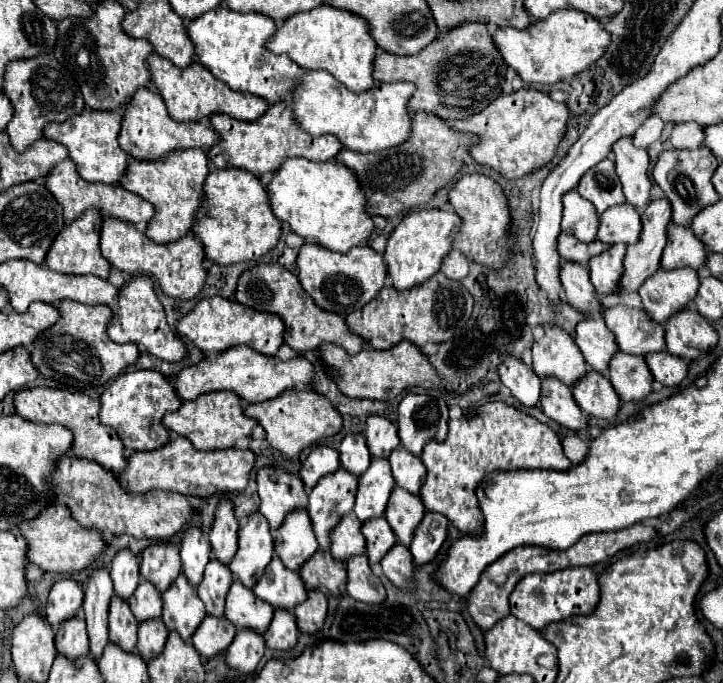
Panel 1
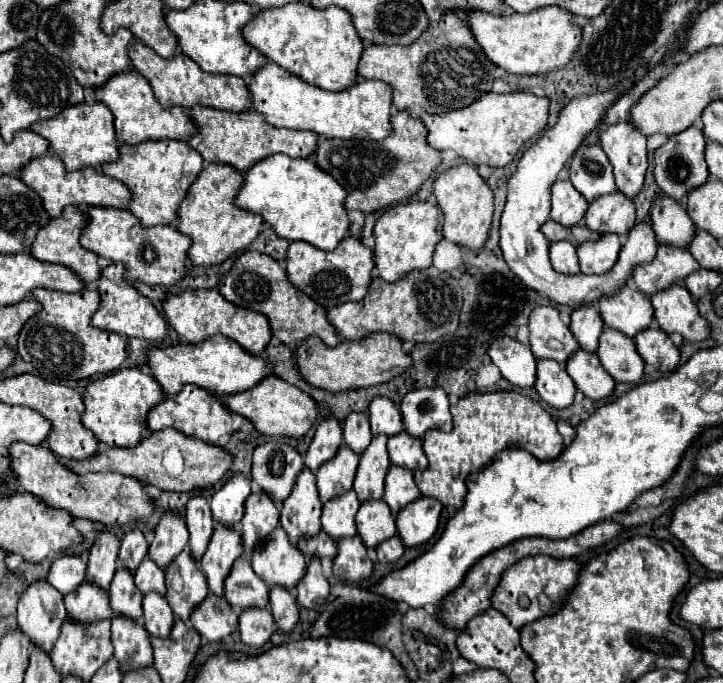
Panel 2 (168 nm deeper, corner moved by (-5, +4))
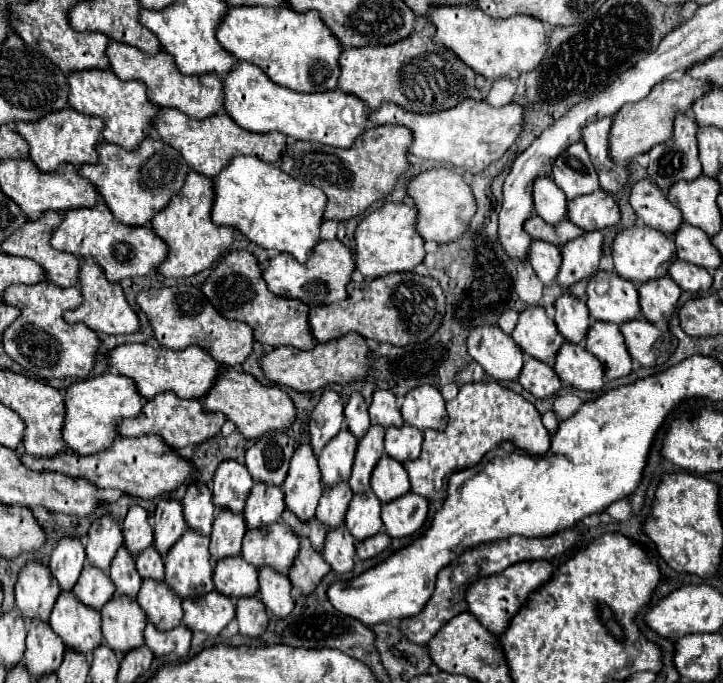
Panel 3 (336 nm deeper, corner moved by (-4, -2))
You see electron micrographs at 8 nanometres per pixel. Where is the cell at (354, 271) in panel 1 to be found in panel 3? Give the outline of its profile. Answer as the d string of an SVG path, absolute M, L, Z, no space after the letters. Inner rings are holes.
M322 240L306 264L298 264L298 260L294 260L290 254L276 254L270 258L270 266L262 272L262 276L276 296L298 298L310 308L320 308L330 302L344 302L348 298L346 288L354 270L356 264L350 248L346 248L340 240Z

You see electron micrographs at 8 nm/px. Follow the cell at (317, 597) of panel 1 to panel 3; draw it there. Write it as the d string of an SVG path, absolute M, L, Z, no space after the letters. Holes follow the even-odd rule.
M302 538L300 540L300 554L288 574L292 586L300 588L302 594L310 594L314 592L314 588L318 588L320 580L330 572L330 566L324 562L322 554L316 552L310 546L310 540Z

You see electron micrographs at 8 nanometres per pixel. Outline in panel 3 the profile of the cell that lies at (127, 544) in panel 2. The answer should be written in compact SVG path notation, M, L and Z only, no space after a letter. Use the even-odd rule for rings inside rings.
M132 506L124 518L122 524L124 534L124 546L132 556L138 556L138 552L144 552L152 544L152 528L148 524L148 514L140 506Z

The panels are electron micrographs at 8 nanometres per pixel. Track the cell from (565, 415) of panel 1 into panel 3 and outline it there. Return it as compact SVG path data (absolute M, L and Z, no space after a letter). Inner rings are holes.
M530 358L524 368L522 368L522 374L518 378L518 382L530 392L534 394L536 398L544 400L548 396L554 396L560 388L562 388L562 382L560 378L556 376L554 368L550 364L544 364L540 360L534 360Z

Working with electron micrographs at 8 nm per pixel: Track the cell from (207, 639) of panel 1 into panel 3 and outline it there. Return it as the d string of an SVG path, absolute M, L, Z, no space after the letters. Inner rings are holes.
M216 590L200 598L186 598L182 602L182 608L182 624L188 626L192 632L206 632L208 636L218 636L236 616L234 602Z

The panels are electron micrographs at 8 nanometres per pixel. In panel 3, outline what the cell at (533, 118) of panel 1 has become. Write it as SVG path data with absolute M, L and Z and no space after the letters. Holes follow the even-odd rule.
M468 98L462 104L434 114L414 114L402 110L396 104L382 104L380 110L370 114L374 124L402 124L412 130L414 142L410 146L410 154L446 162L450 166L464 168L466 172L478 174L494 164L498 158L506 154L506 150L516 142L524 124L524 108L518 104L506 104L502 108L494 108L484 100Z

